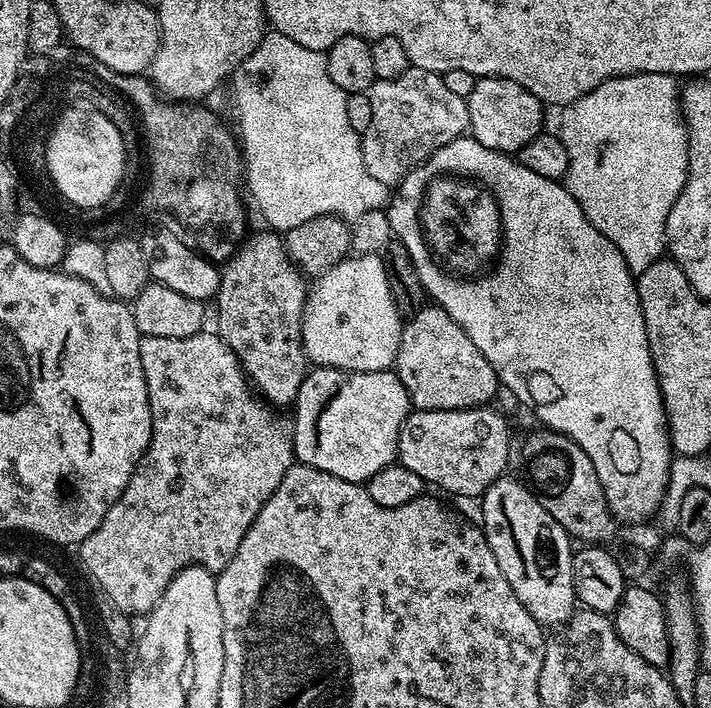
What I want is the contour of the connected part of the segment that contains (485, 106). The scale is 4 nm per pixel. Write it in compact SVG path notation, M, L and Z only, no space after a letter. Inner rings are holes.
M482 76L477 79L474 90L468 95L468 113L470 134L482 146L495 152L518 154L526 142L531 142L545 127L545 105L540 103L530 90L518 86L518 82L498 78L497 76Z

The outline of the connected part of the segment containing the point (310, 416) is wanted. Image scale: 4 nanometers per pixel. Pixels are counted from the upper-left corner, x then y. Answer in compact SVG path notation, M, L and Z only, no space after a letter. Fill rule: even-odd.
M313 367L298 390L295 408L292 451L299 463L355 484L364 484L378 470L397 463L400 431L410 405L406 386L395 371L347 372Z

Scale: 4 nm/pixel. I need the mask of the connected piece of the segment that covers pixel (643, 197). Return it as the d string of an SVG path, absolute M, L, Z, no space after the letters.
M639 72L602 82L561 111L564 113L560 116L558 135L570 156L563 183L604 180L612 172L612 164L616 164L620 104L624 104L624 184L572 184L567 190L574 202L582 206L582 214L589 222L618 246L634 274L665 255L666 218L686 182L688 128L680 110L681 91L677 77Z

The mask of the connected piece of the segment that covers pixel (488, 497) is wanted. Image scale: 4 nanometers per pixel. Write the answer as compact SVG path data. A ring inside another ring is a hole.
M505 474L495 480L479 497L479 523L502 574L506 574L506 582L510 582L510 590L518 594L518 602L530 610L541 626L562 626L578 604L572 577L573 541L568 531L550 518L531 487L520 485L510 476Z

